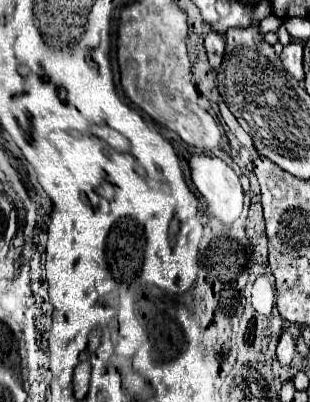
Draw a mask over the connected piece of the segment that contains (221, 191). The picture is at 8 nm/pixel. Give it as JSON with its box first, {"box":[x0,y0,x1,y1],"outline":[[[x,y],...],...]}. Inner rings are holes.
{"box":[190,155,244,225],"outline":[[[192,155],[190,157],[192,183],[204,197],[210,213],[230,225],[234,223],[244,207],[244,191],[240,177],[220,157]]]}

